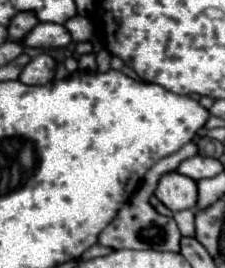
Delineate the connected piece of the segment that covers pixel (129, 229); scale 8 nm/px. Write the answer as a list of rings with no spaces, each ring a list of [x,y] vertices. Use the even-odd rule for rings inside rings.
[[[193,142],[185,144],[183,148],[179,148],[173,156],[165,156],[161,158],[153,168],[149,168],[149,172],[145,174],[139,190],[135,192],[135,196],[119,210],[119,214],[115,216],[115,220],[99,234],[99,244],[109,246],[113,250],[119,248],[133,248],[133,250],[167,250],[167,252],[181,252],[181,232],[175,224],[173,218],[161,216],[157,214],[151,204],[149,204],[149,196],[153,194],[159,178],[171,170],[177,170],[177,166],[181,164],[181,160],[187,160],[191,156],[197,154],[197,146]],[[147,232],[147,234],[145,234]]]

